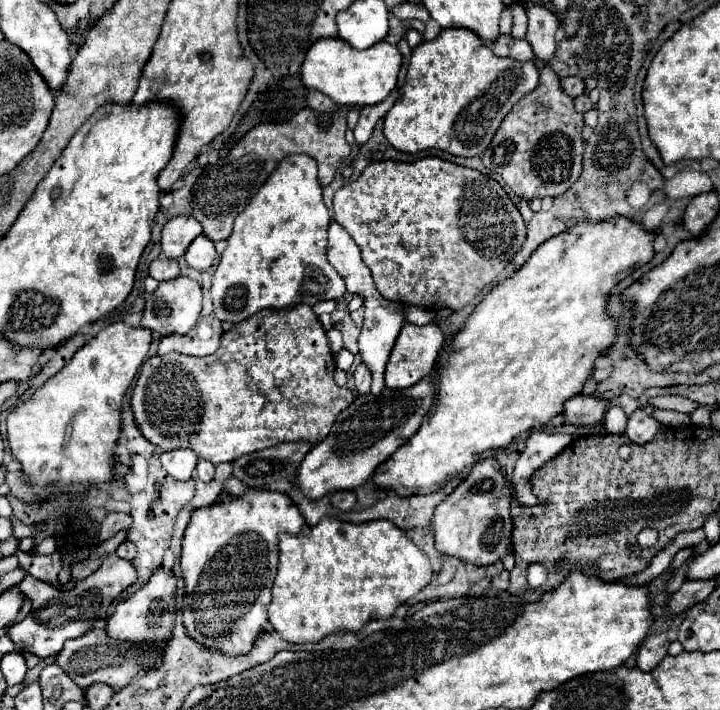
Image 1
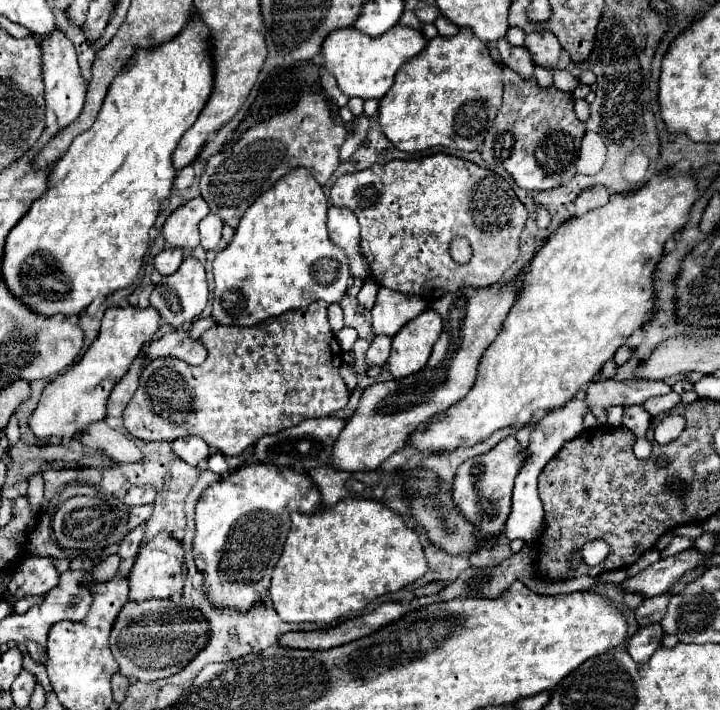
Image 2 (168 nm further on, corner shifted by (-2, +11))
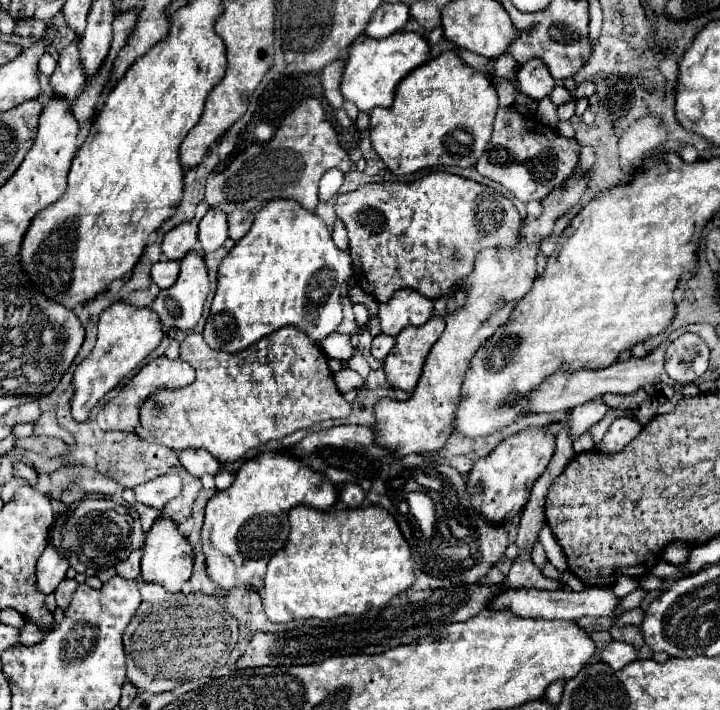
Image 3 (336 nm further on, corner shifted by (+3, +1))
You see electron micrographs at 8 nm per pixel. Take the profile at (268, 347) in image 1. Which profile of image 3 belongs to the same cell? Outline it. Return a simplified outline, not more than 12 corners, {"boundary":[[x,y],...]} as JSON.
{"boundary":[[282,327],[236,355],[180,343],[196,381],[142,429],[232,463],[346,419],[324,351]]}

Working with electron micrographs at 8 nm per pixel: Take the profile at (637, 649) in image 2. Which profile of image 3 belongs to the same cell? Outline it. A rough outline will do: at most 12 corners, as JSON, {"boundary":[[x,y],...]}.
{"boundary":[[612,641],[602,651],[614,671],[638,659],[638,647]]}

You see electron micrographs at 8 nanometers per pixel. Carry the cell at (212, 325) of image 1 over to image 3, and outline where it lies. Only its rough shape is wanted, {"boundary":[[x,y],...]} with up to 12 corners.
{"boundary":[[166,355],[144,365],[98,411],[102,429],[136,431],[158,387],[190,385],[196,371]]}

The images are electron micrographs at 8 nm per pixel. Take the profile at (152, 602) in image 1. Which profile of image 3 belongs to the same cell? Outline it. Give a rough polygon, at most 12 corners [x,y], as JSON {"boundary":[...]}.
{"boundary":[[168,519],[146,533],[140,579],[178,593],[194,553]]}

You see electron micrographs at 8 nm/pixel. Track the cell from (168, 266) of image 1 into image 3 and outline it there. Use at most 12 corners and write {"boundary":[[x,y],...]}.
{"boundary":[[180,261],[152,265],[152,281],[160,289],[176,283]]}

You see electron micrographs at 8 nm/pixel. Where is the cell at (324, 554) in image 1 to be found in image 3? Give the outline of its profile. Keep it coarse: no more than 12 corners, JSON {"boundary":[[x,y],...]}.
{"boundary":[[376,505],[288,513],[260,593],[274,623],[384,607],[414,581]]}

